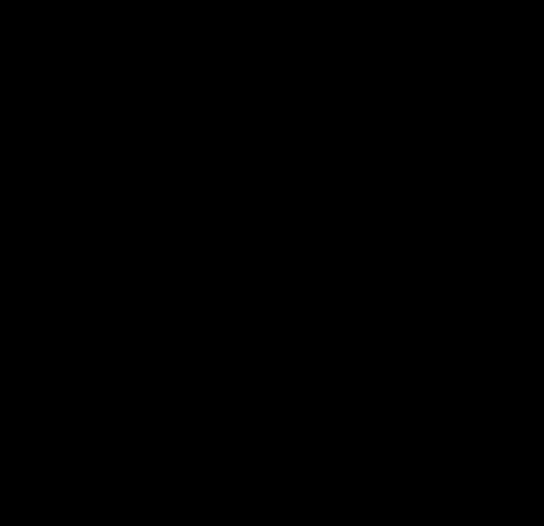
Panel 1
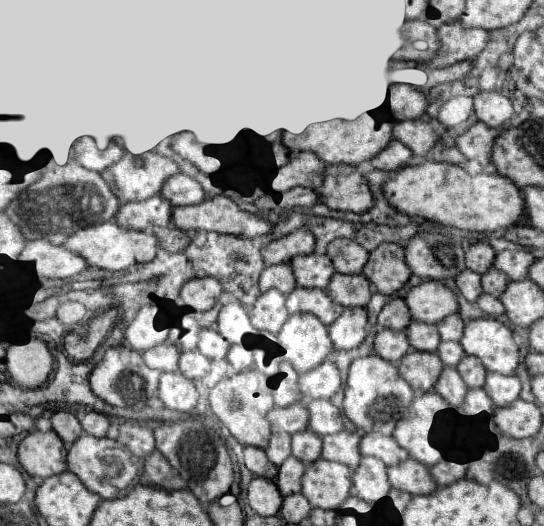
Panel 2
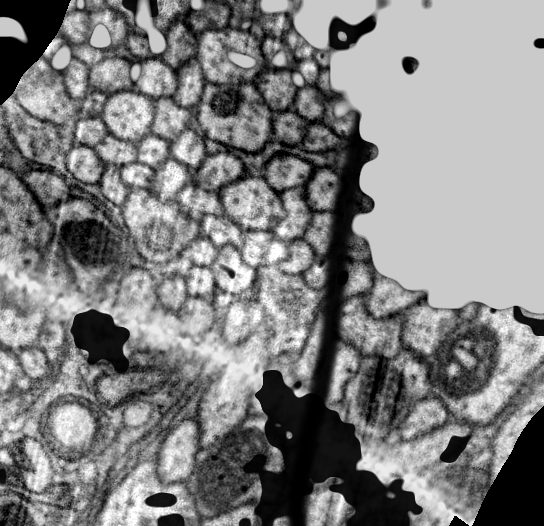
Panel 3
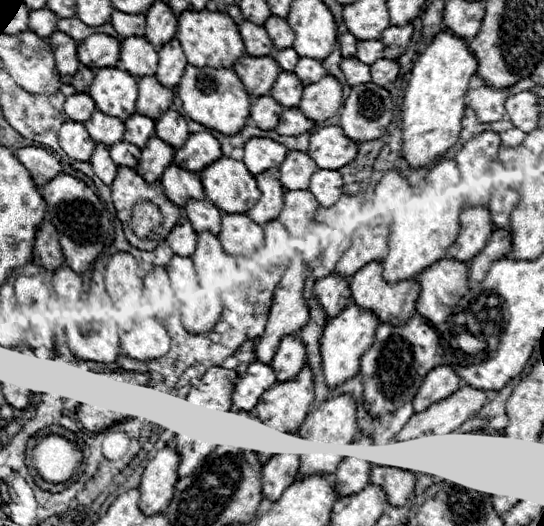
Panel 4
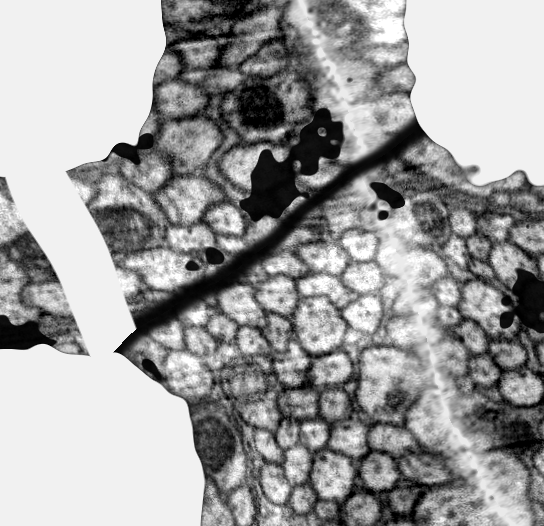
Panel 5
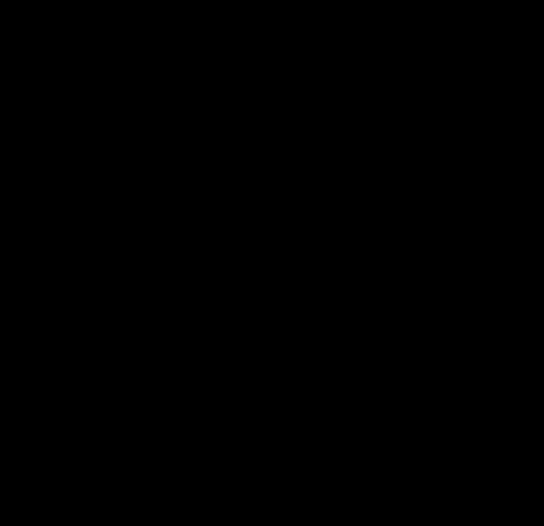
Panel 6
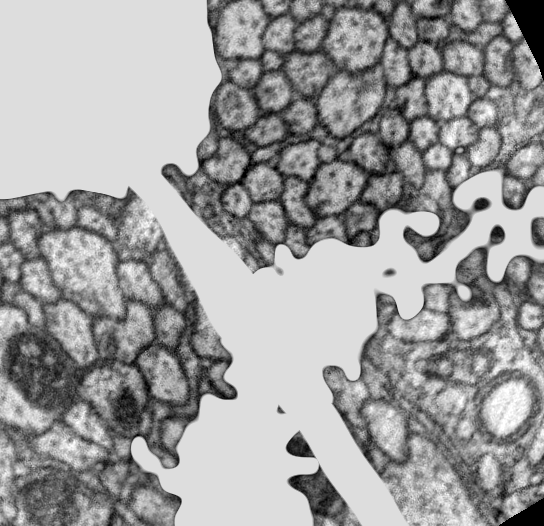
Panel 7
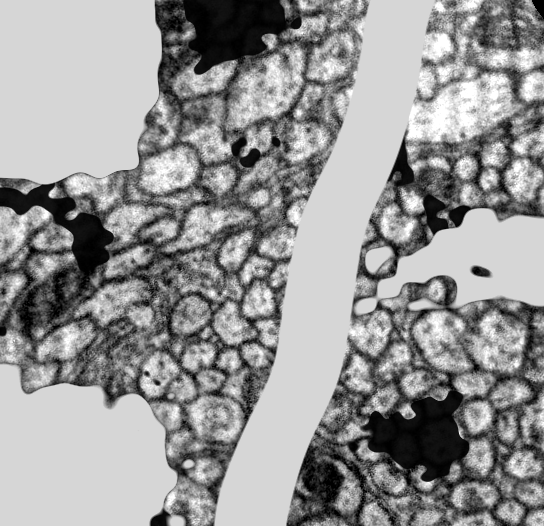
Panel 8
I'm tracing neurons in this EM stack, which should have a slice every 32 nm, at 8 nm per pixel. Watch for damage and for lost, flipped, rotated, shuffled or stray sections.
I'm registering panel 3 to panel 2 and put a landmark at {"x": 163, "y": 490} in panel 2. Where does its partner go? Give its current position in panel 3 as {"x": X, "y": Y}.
{"x": 40, "y": 257}

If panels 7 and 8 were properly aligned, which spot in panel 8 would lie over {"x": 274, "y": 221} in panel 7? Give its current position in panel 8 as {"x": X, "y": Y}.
{"x": 278, "y": 248}

